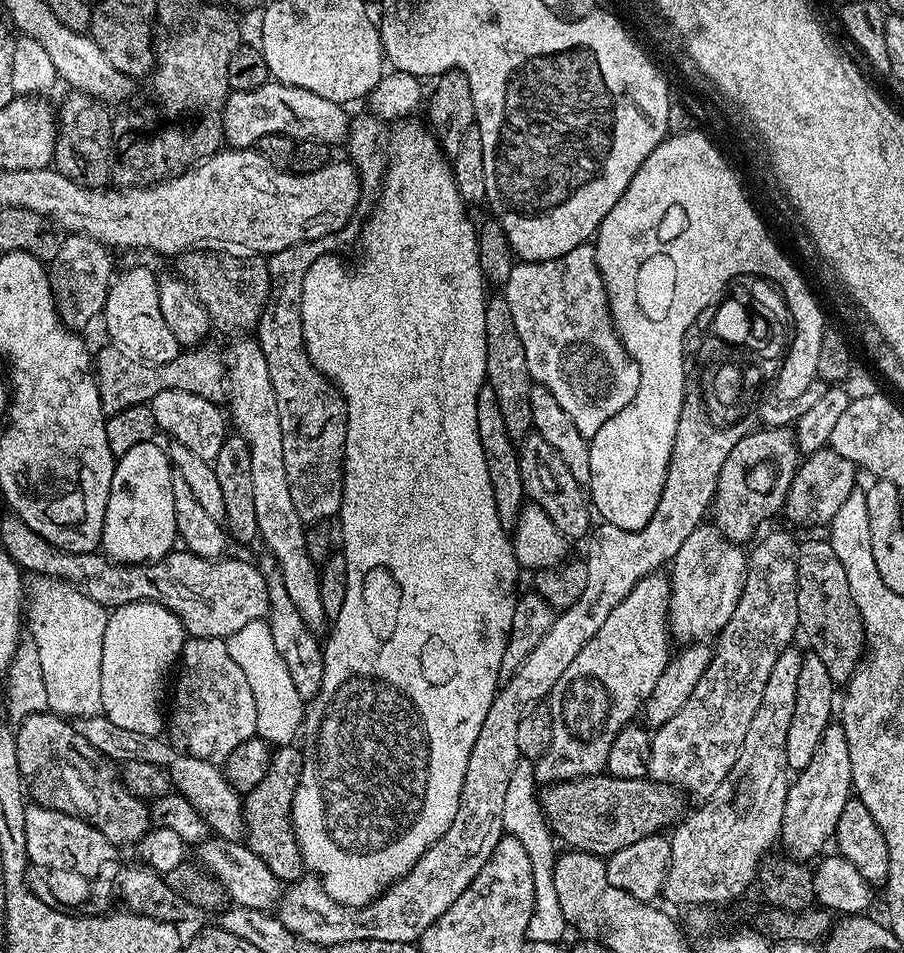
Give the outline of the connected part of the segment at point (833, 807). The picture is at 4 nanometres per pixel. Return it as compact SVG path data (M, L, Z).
M833 722L822 734L818 750L814 750L814 758L810 758L810 766L795 773L788 785L779 839L779 843L784 844L783 851L795 860L805 862L811 861L811 856L819 857L825 851L824 843L835 837L838 818L842 818L842 810L852 795L850 750L846 746L844 725Z

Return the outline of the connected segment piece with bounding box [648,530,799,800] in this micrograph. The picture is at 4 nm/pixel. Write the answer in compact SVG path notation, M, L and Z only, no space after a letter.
M782 530L764 537L749 553L743 592L734 614L716 638L718 646L713 649L710 666L681 710L651 735L648 773L657 783L671 783L705 800L733 768L774 664L799 631L798 556L799 543Z

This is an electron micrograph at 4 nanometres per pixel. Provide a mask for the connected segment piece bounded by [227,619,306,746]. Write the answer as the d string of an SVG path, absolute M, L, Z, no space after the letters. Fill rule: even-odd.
M267 619L246 622L242 630L227 637L230 658L242 666L242 674L246 674L246 682L250 682L250 690L254 693L256 707L256 735L270 746L288 746L292 740L301 735L304 726L306 700L300 696L298 689L290 678L289 667L278 654L274 646L273 635Z

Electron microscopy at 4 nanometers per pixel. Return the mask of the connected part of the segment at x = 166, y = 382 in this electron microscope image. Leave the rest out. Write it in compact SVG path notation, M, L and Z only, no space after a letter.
M107 346L94 356L94 371L98 382L98 394L102 410L106 414L126 410L126 406L148 404L162 390L186 390L198 394L210 402L223 405L226 400L225 357L209 346L197 346L182 350L169 364L146 364L131 356L122 348Z

